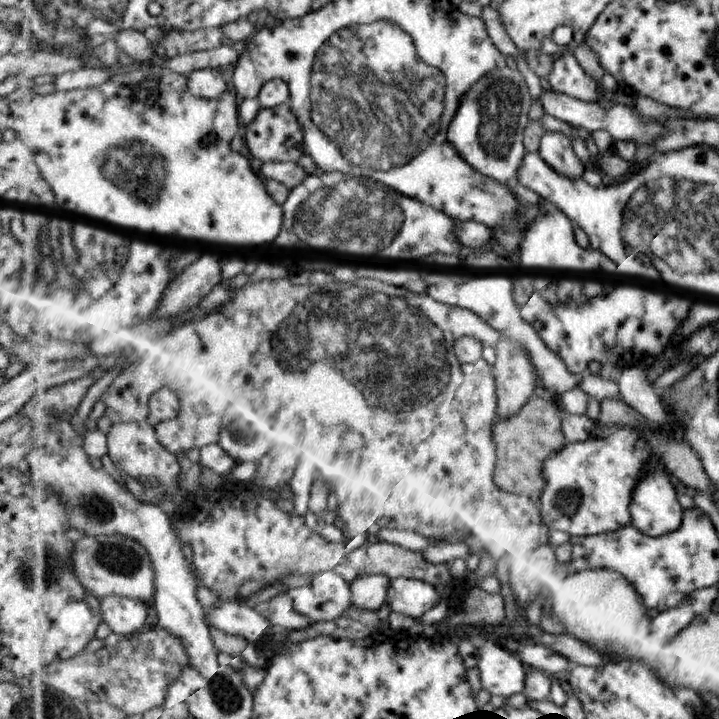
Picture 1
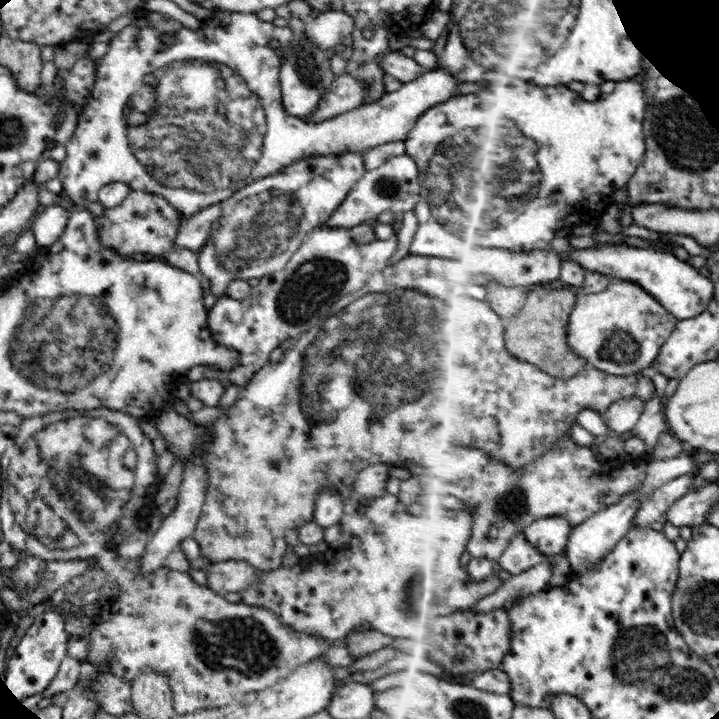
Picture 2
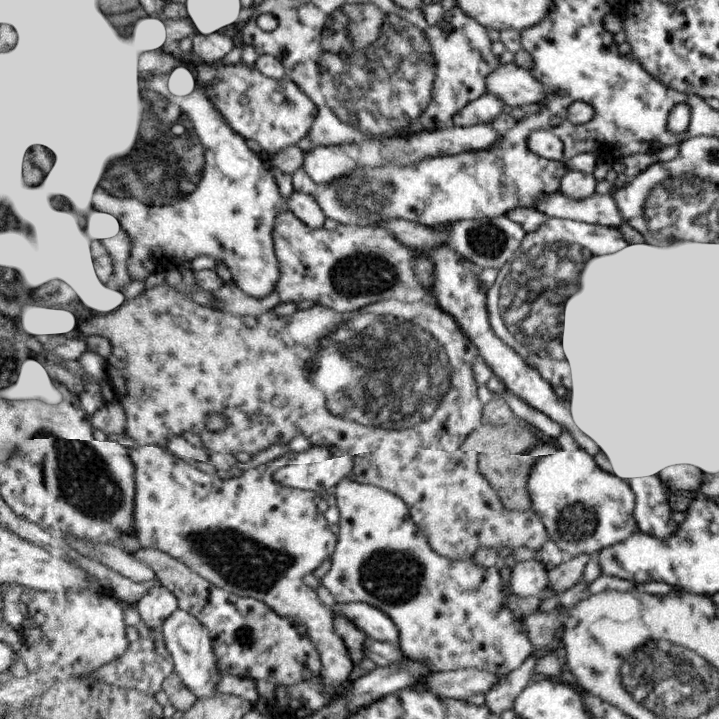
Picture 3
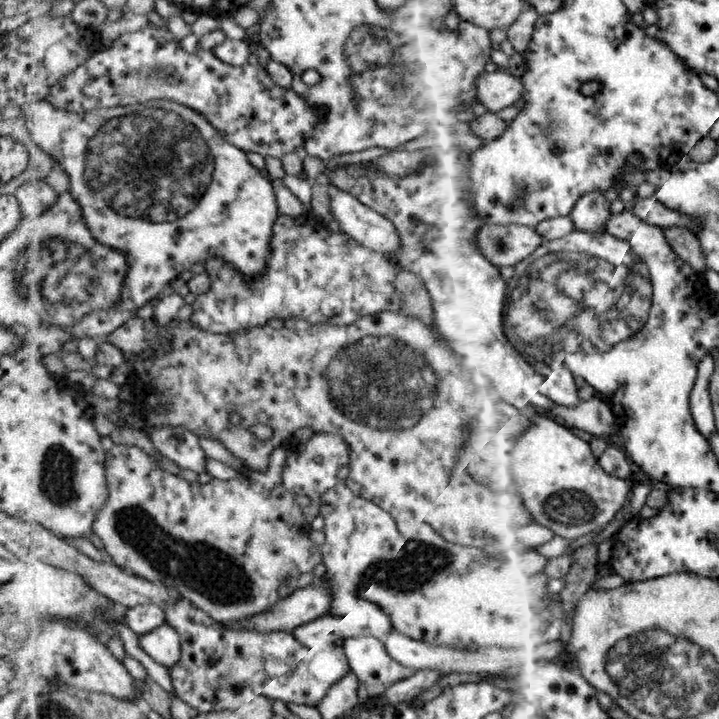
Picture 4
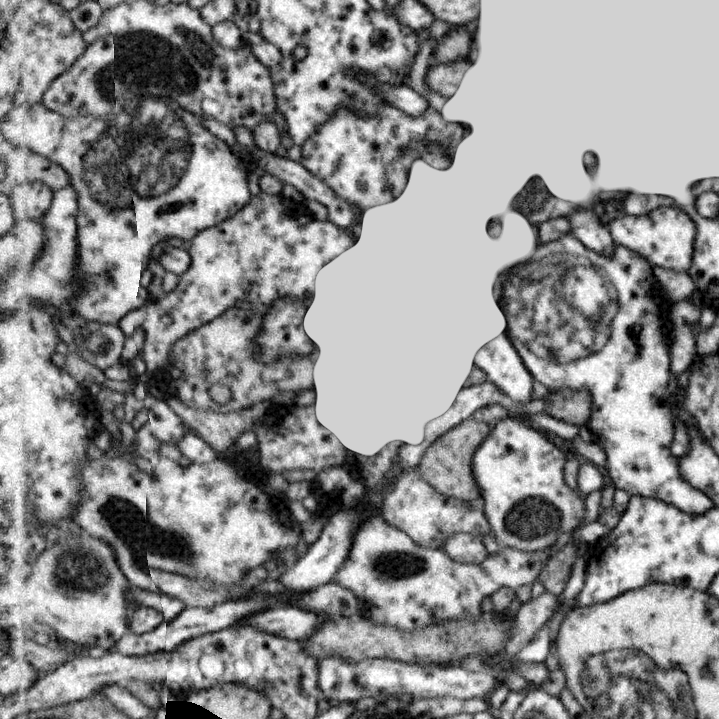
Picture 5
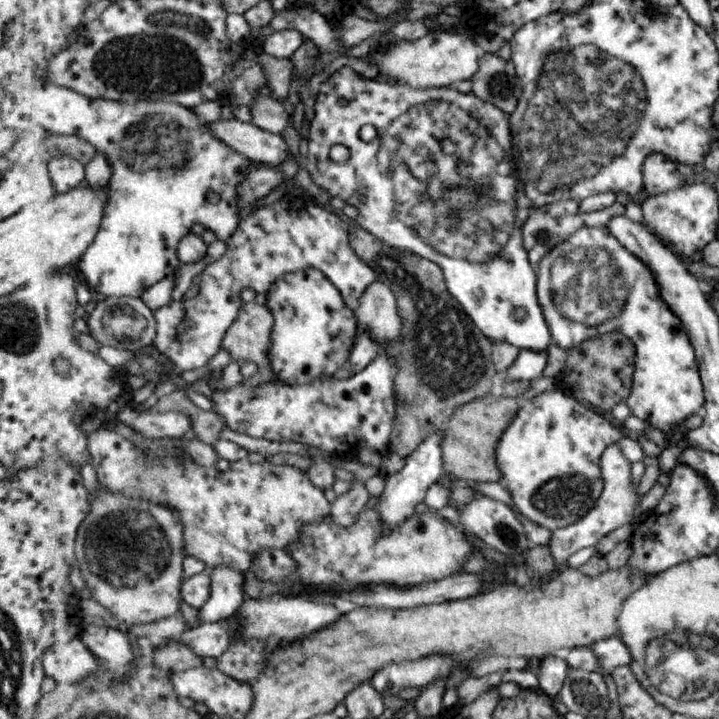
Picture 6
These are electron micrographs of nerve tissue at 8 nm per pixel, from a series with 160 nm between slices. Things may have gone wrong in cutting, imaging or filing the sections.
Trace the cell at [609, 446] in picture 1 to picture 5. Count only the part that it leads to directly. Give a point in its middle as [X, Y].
[522, 475]

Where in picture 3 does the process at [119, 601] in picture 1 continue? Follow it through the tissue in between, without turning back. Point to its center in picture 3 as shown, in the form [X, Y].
[157, 606]

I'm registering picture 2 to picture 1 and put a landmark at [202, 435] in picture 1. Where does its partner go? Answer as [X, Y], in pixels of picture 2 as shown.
[291, 526]

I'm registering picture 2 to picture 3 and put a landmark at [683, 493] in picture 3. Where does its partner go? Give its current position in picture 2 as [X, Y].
[687, 258]

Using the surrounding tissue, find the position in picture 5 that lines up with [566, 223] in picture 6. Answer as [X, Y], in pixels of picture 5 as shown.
[546, 247]

